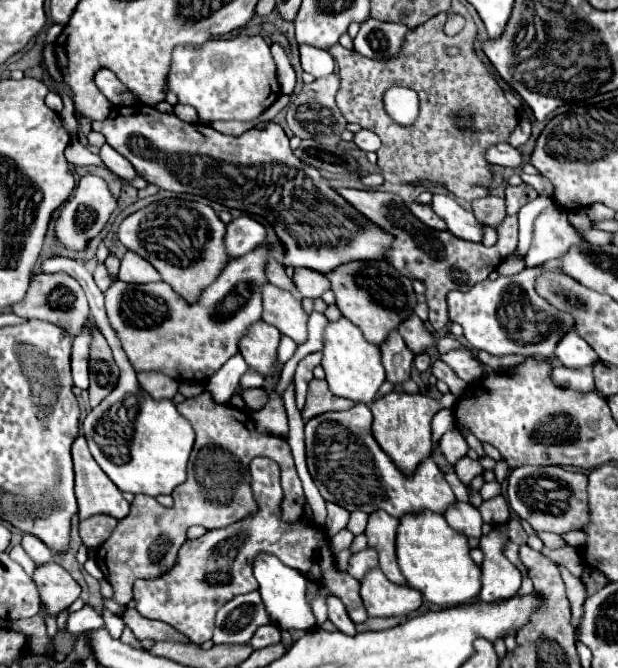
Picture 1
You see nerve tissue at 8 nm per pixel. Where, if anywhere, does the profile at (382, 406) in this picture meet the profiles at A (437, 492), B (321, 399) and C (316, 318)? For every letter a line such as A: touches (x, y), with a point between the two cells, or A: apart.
A: touches (387, 454)
B: apart
C: apart

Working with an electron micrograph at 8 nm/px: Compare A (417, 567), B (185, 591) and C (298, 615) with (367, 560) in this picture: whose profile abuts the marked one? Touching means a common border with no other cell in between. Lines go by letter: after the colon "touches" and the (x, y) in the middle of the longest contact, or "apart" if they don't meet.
A: apart
B: touches (352, 576)
C: apart

